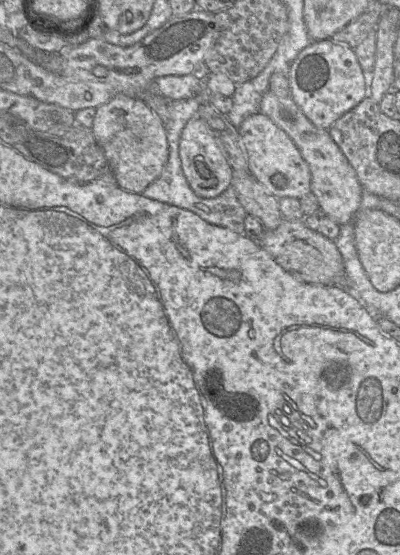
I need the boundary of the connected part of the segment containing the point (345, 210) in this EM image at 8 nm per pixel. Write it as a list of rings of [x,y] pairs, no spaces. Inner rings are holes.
[[[268,90],[260,103],[260,112],[268,116],[278,127],[284,130],[299,149],[303,159],[307,162],[311,172],[311,192],[317,197],[320,208],[338,225],[353,221],[360,209],[363,188],[359,182],[356,171],[348,159],[334,142],[328,130],[316,127],[300,110],[291,96],[280,97]]]

